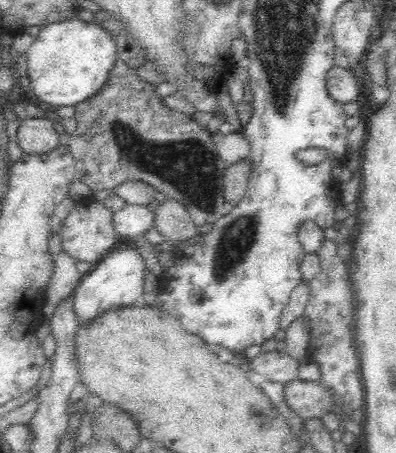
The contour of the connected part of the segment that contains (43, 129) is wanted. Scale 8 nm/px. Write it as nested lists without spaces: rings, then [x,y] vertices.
[[[24,118],[17,129],[17,142],[23,154],[41,154],[60,146],[59,134],[54,130],[54,121],[44,118]]]

